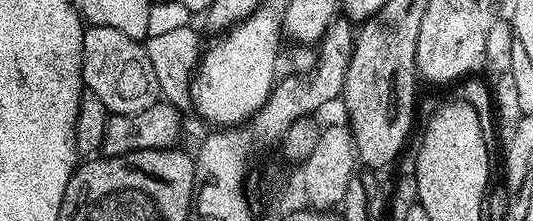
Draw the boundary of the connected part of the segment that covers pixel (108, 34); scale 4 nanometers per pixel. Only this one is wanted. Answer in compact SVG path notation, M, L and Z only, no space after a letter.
M87 26L83 30L82 82L104 101L107 111L116 115L140 113L140 109L148 109L160 99L155 70L145 46L119 29Z

